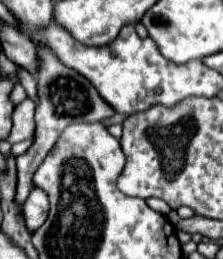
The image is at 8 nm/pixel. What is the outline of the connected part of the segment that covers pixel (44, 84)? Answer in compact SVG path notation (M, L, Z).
M37 44L37 52L41 56L41 64L39 64L39 72L37 72L37 88L39 88L39 104L35 110L35 140L31 144L31 148L17 156L17 202L23 204L23 200L29 196L31 188L33 188L33 174L39 168L39 164L43 162L43 158L47 156L47 152L53 148L53 144L57 142L61 128L69 126L71 122L101 122L109 116L113 116L113 108L109 108L109 104L97 94L97 90L93 90L93 86L89 86L89 82L85 78L81 78L81 74L77 74L75 70L69 70L67 66L61 66L61 62L57 62L55 54L41 48Z

